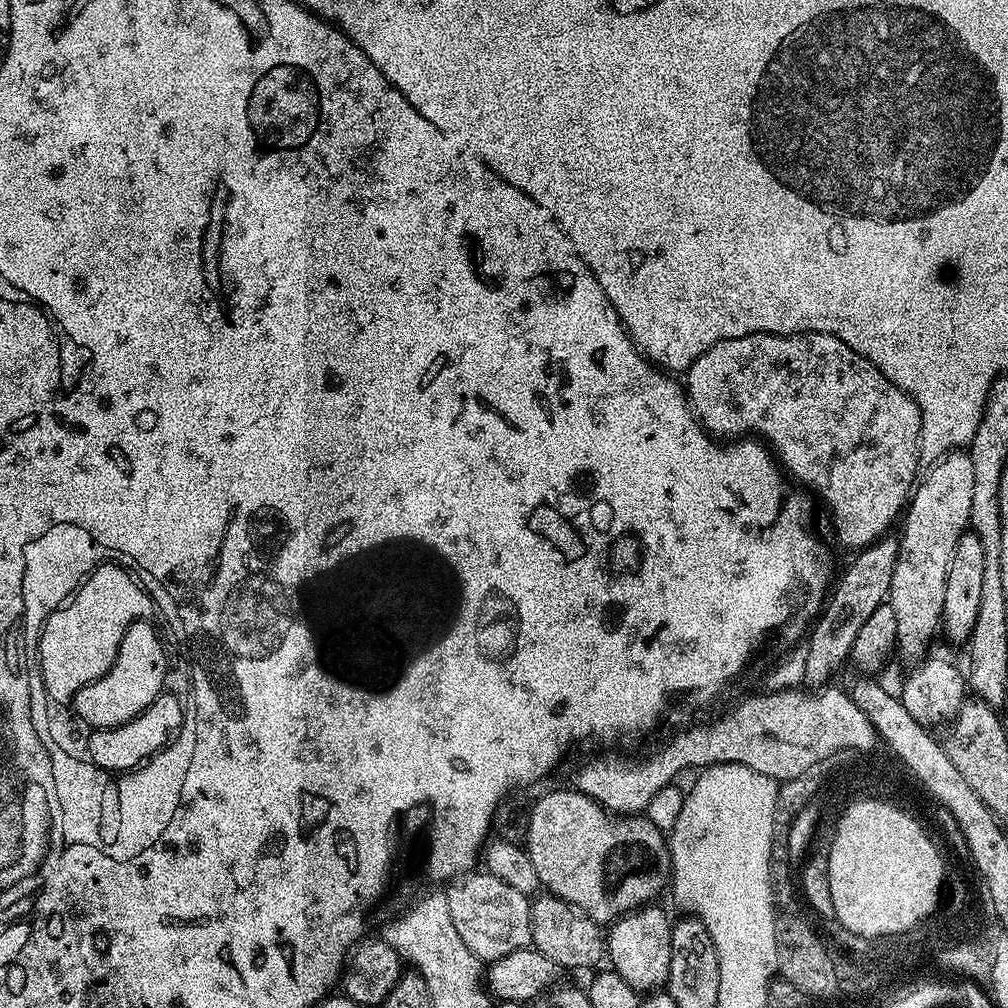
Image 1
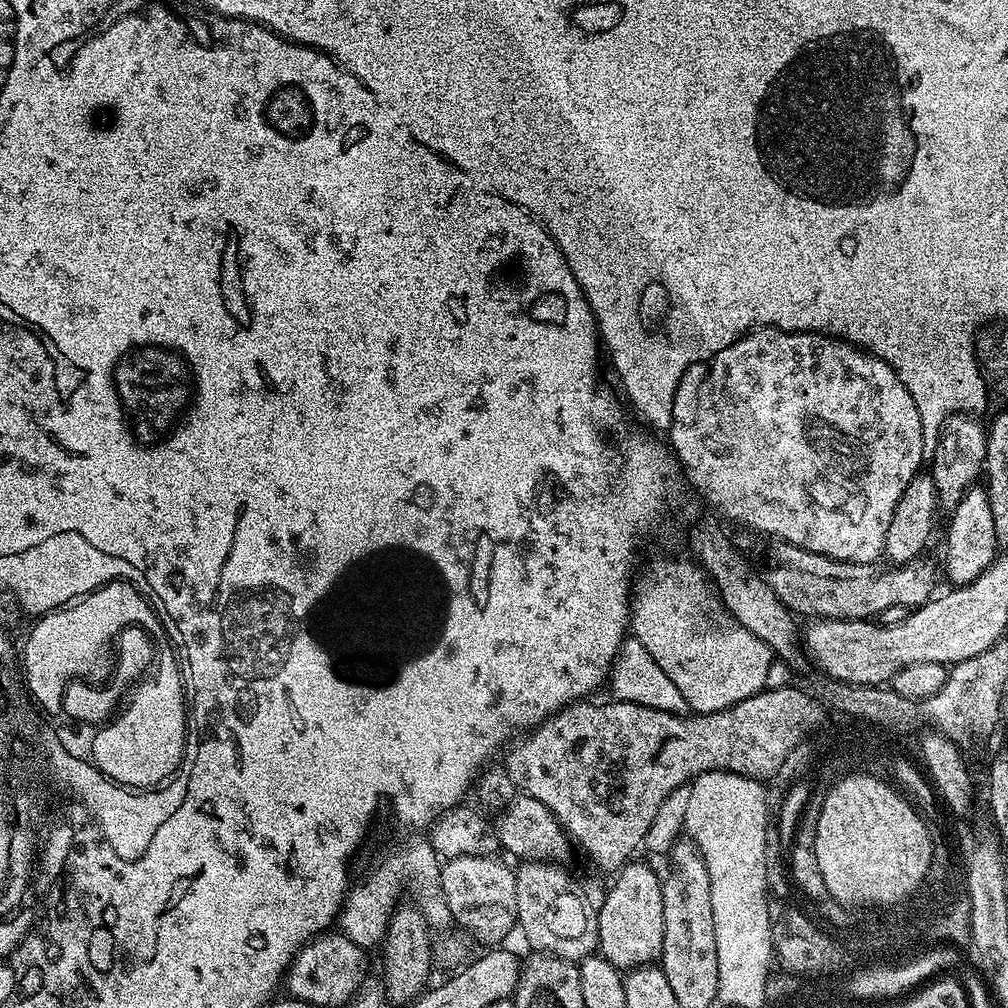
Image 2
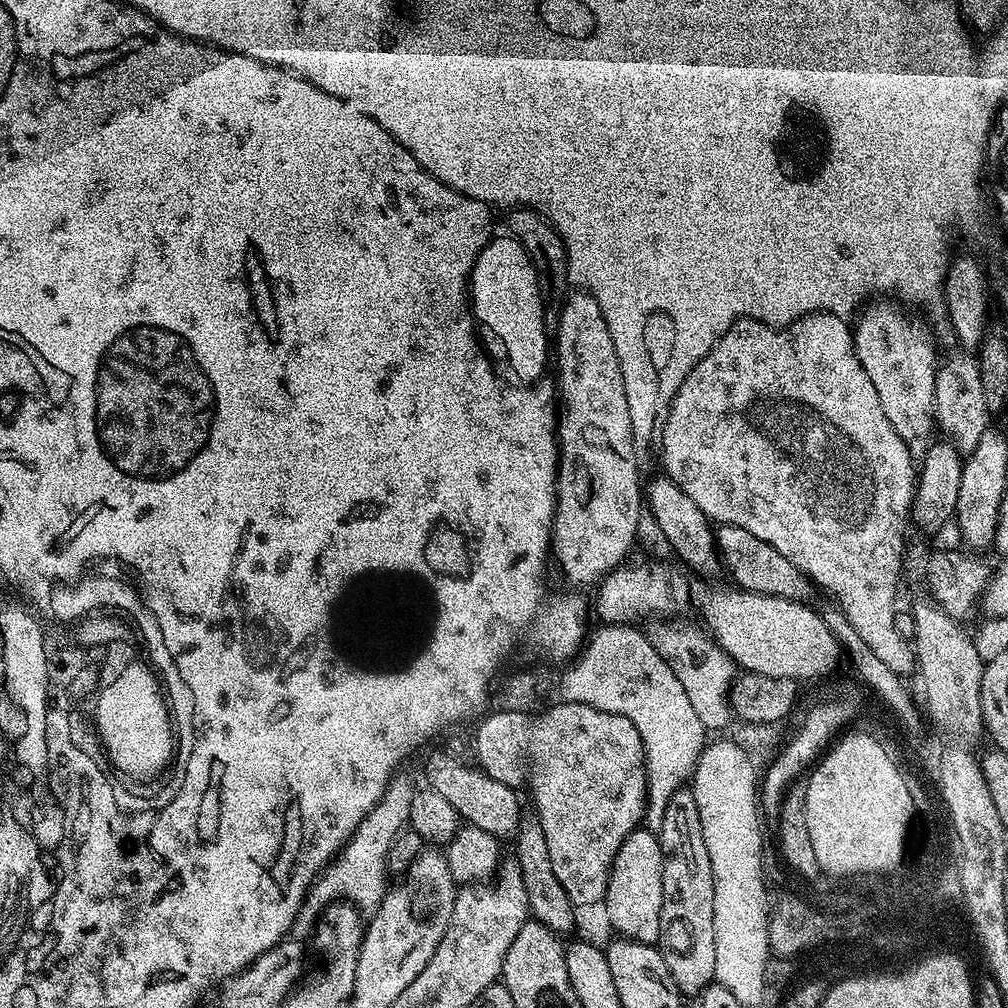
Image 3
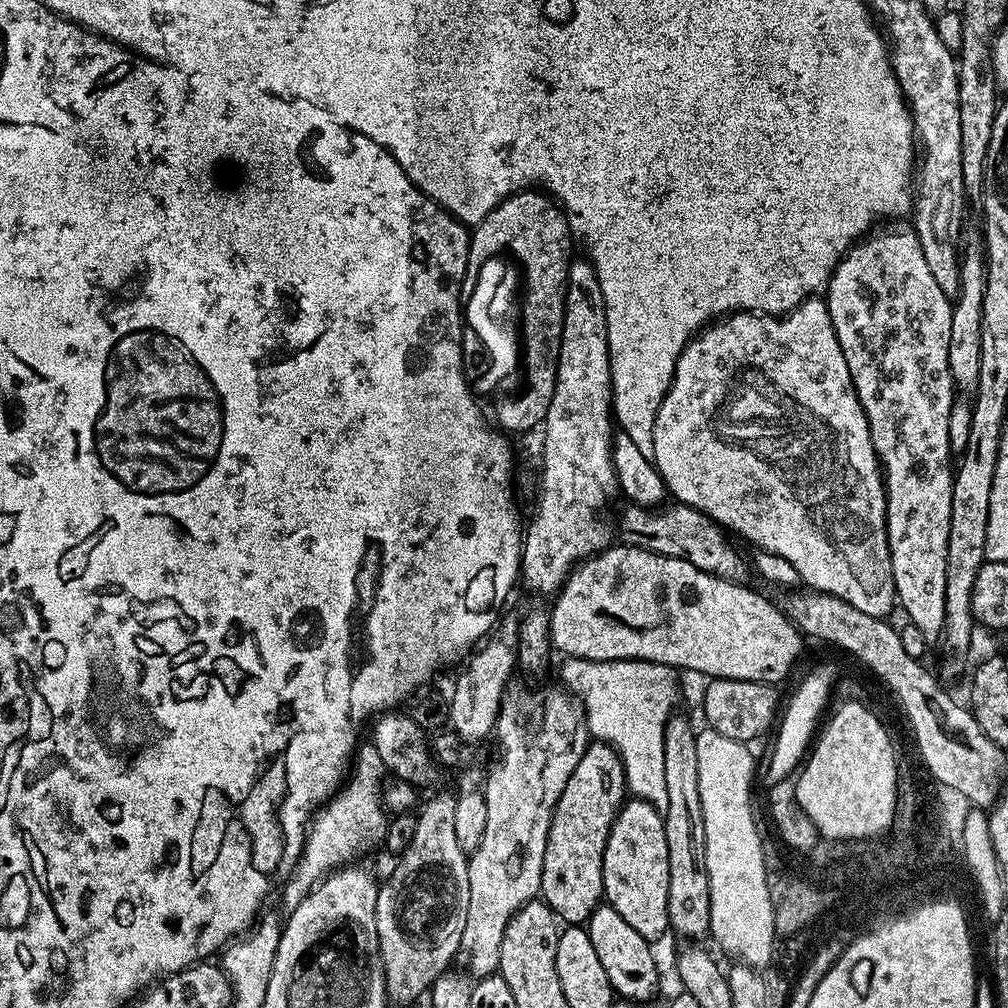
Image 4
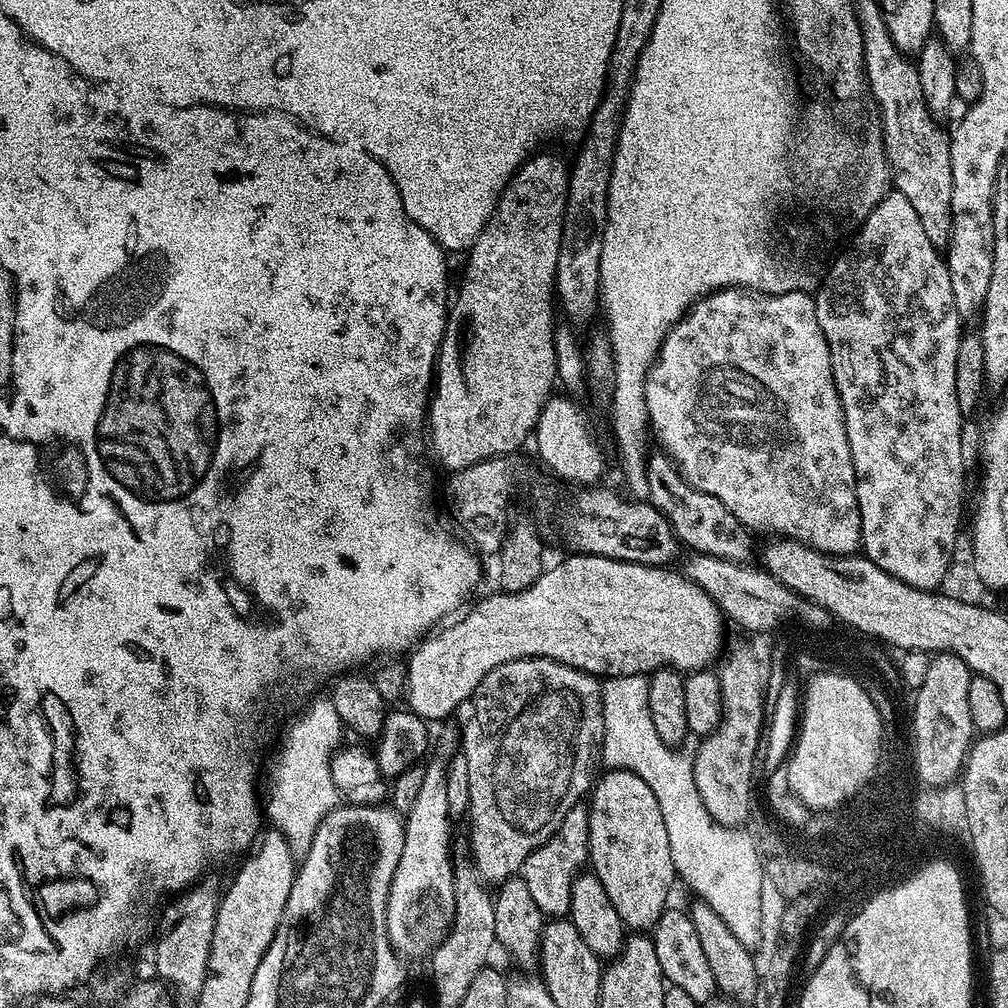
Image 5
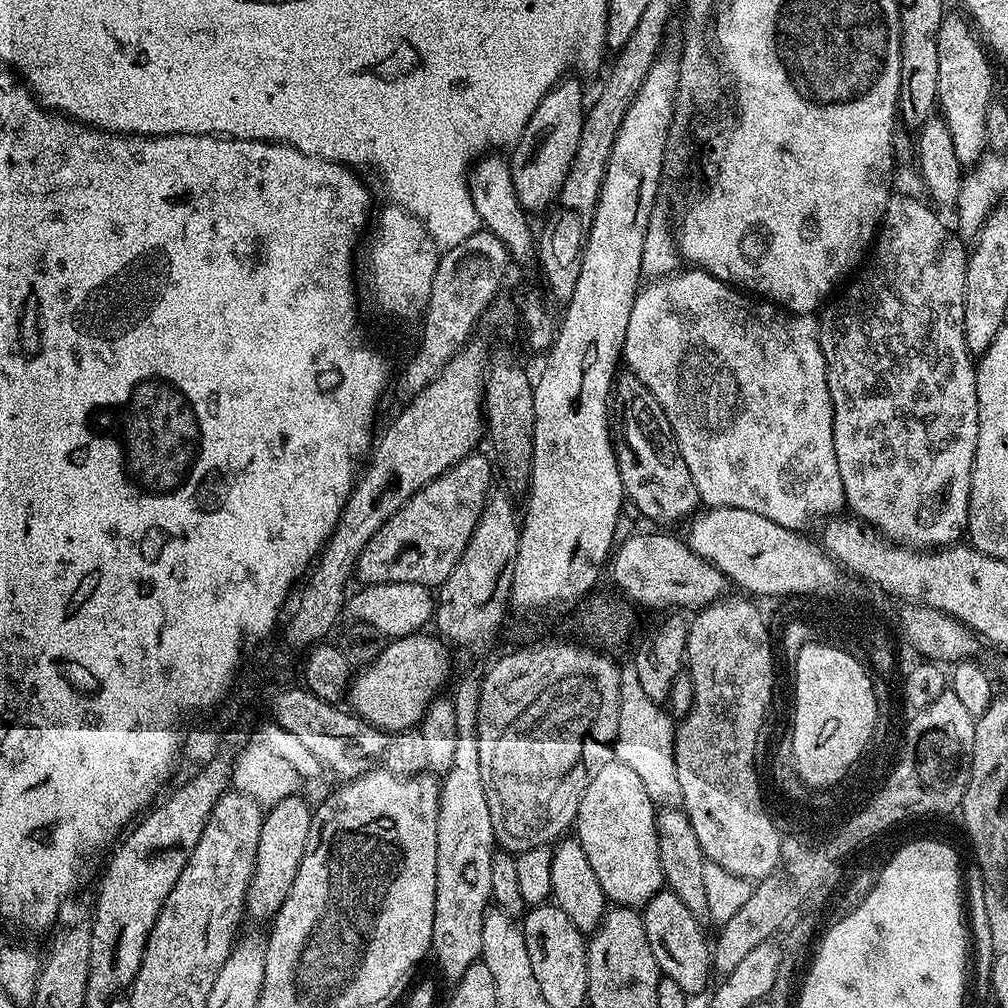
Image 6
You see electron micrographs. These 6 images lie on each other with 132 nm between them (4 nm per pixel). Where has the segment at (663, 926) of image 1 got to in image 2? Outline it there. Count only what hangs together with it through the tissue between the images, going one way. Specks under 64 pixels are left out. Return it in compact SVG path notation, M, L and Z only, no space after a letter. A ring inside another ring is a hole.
M629 862L615 873L612 889L604 896L604 901L599 901L596 921L598 922L598 938L600 946L599 955L604 956L621 970L633 968L646 968L659 961L664 949L664 927L662 926L662 880L648 864Z

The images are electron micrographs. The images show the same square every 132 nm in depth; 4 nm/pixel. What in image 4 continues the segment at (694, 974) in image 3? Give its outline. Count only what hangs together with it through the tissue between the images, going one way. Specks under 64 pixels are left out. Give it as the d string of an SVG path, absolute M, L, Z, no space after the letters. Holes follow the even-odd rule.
M673 714L664 724L664 761L666 762L666 800L668 808L662 813L666 826L666 850L670 850L670 902L668 922L673 933L685 936L685 941L700 942L710 932L710 882L706 874L706 834L702 818L702 794L698 794L697 729L681 714Z

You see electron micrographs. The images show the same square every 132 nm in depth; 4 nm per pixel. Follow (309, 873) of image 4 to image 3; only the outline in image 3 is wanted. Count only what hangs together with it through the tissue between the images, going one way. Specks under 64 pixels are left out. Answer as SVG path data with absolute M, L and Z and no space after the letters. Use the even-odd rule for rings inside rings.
M397 774L386 786L380 801L362 818L362 822L354 830L354 834L346 841L344 847L336 853L332 863L317 876L304 895L302 906L296 911L290 931L291 939L307 941L311 937L321 912L329 904L347 902L361 914L375 912L380 904L380 897L384 895L385 885L380 885L380 880L374 873L368 872L368 864L384 864L386 854L390 850L390 842L398 833L405 831L410 818L410 802L414 785L403 774Z

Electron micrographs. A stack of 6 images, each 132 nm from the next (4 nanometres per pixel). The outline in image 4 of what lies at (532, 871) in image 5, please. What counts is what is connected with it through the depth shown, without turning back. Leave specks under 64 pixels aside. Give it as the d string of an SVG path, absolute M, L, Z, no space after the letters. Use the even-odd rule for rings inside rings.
M589 743L578 766L574 766L574 774L570 774L566 782L566 790L562 790L554 806L546 838L540 896L565 925L587 925L592 911L601 903L604 895L602 858L606 838L625 799L624 767L619 752L609 744Z

